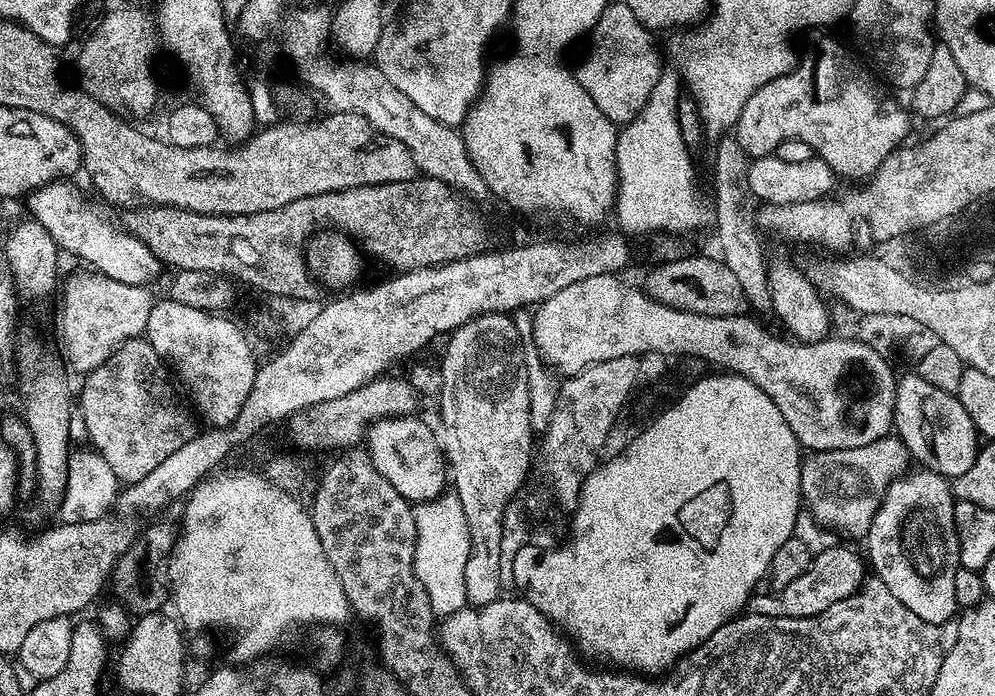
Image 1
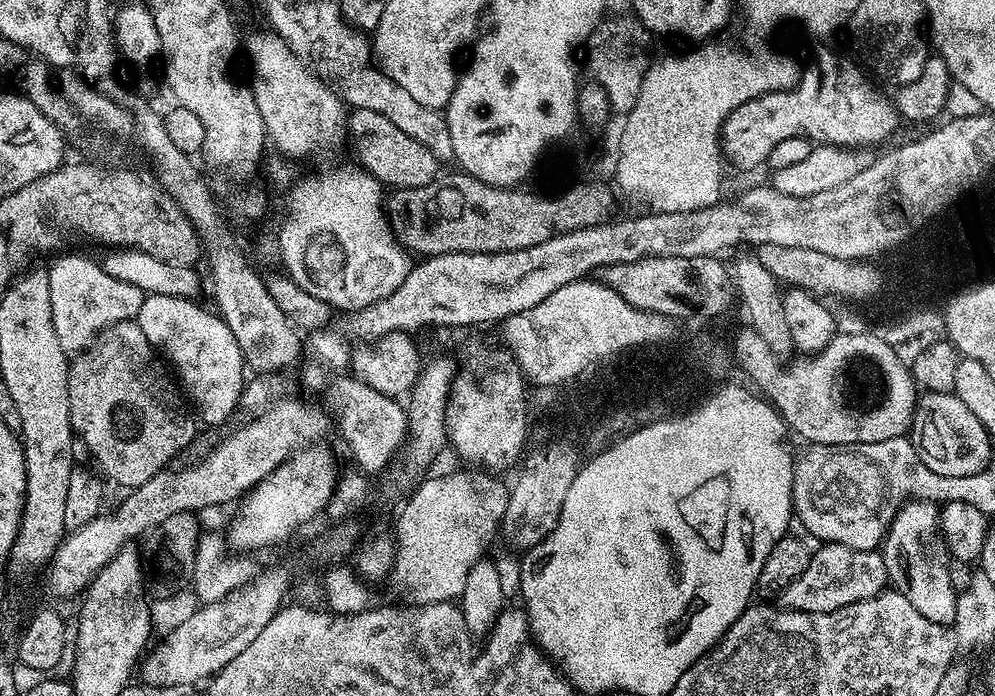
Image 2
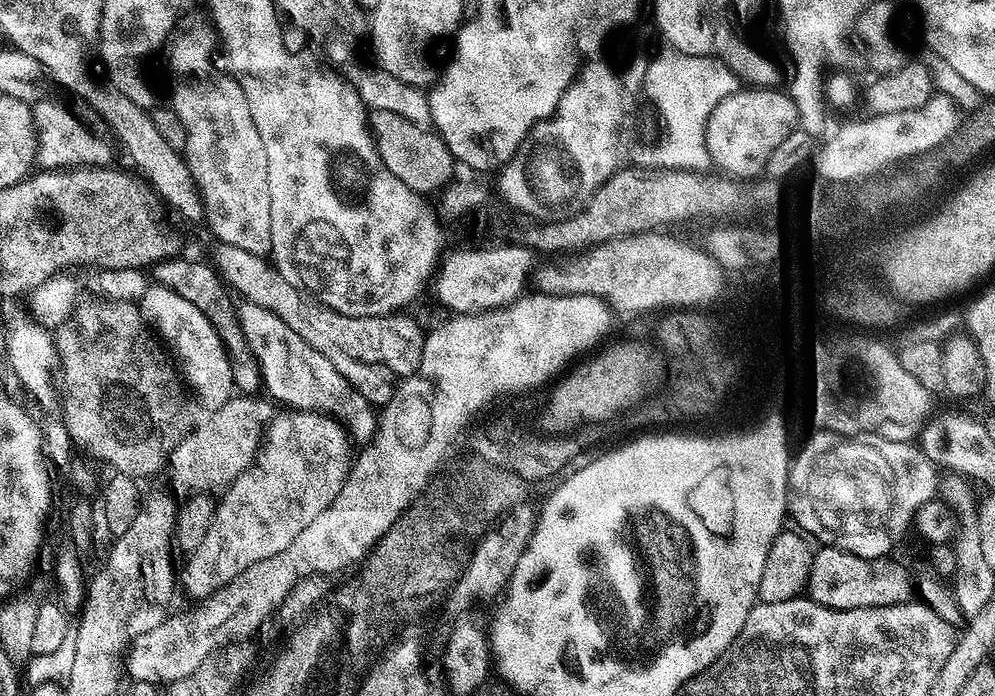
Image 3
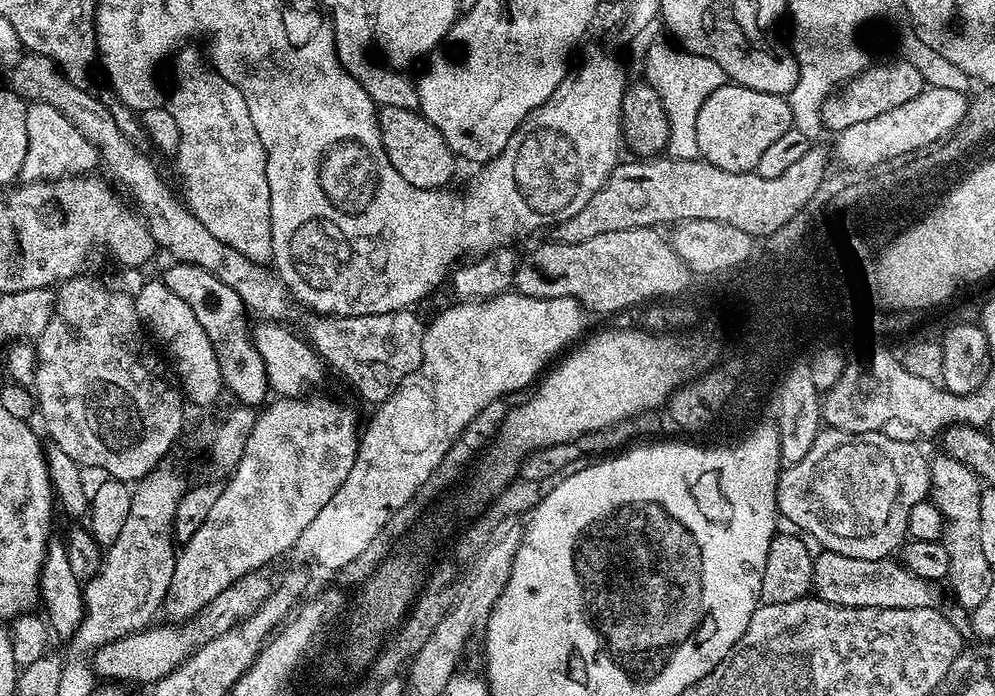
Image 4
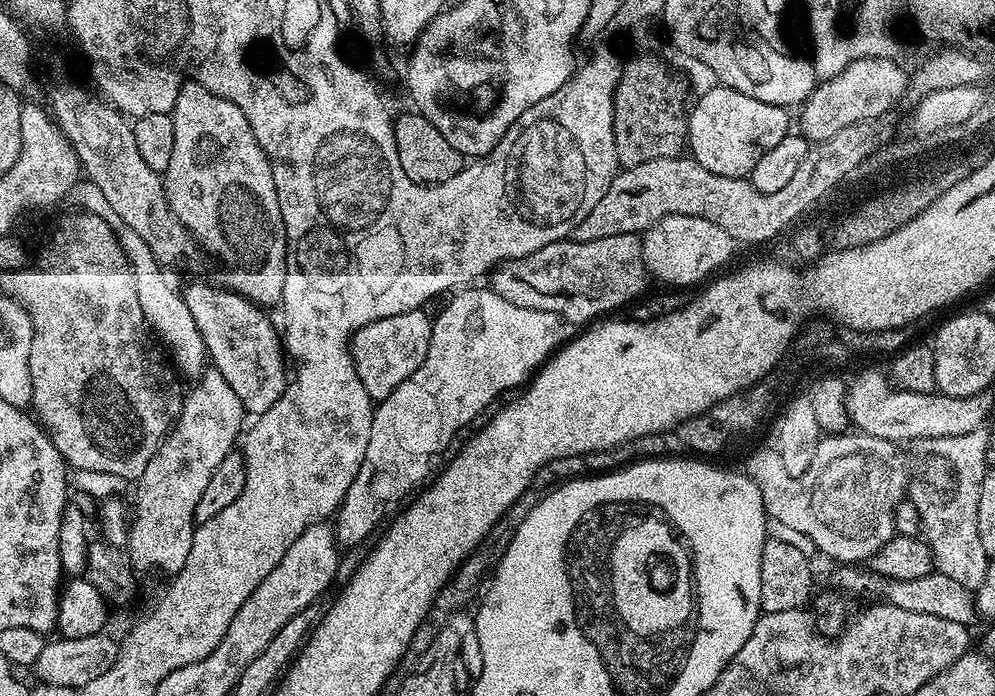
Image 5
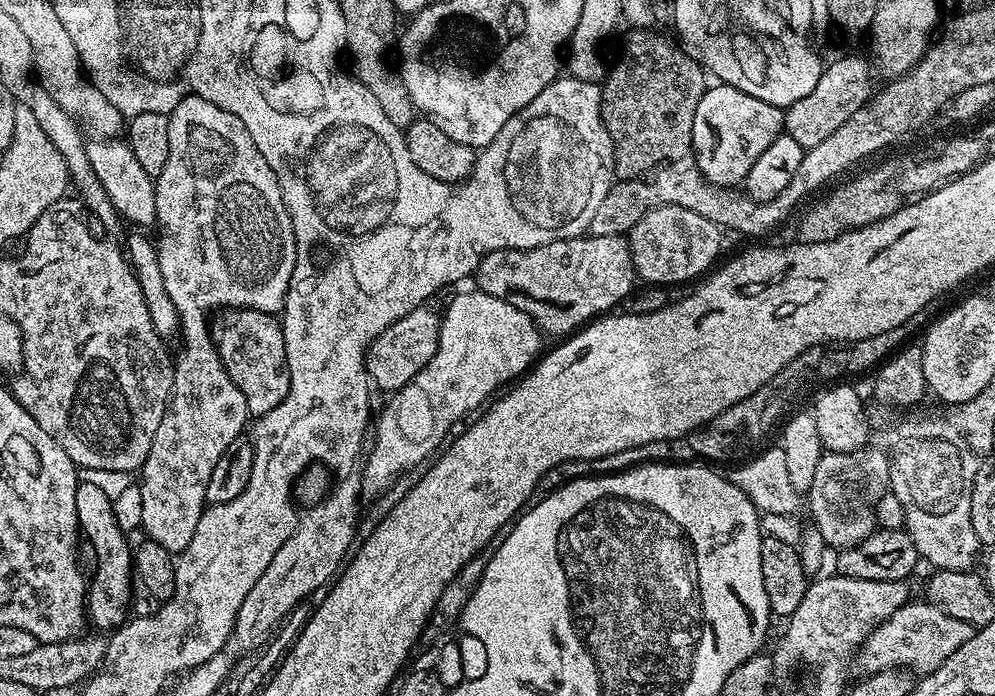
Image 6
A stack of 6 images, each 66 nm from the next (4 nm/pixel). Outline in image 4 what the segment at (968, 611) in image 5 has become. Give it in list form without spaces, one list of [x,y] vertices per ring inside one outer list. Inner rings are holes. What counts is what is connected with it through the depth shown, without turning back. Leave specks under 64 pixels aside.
[[[821,551],[813,559],[812,565],[814,566],[812,592],[815,599],[825,600],[827,604],[837,604],[840,608],[897,608],[898,610],[933,607],[933,585],[908,572],[903,564],[895,559],[846,558],[846,554]]]

